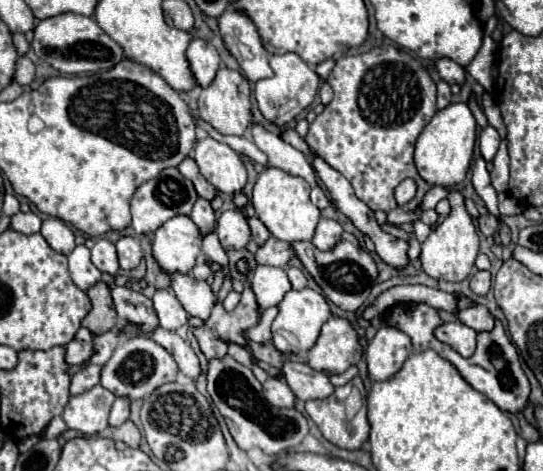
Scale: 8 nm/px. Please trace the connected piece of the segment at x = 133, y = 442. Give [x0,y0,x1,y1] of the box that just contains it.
[107,420,141,448]

